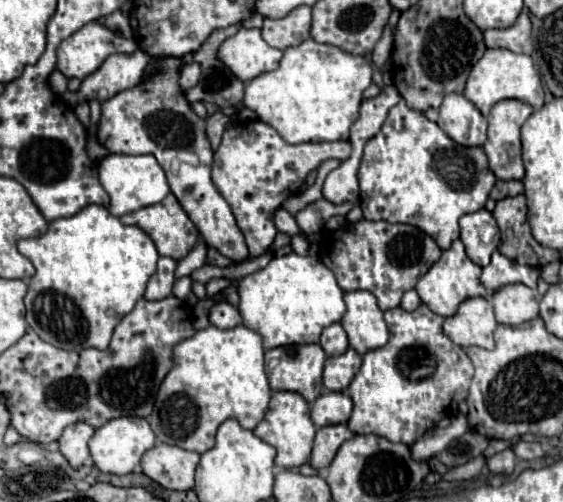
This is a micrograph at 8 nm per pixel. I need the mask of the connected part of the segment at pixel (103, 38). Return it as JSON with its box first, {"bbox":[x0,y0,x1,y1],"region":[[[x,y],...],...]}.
{"bbox":[56,21,136,79],"region":[[[92,21],[92,23],[84,25],[82,29],[78,29],[76,33],[72,33],[68,39],[62,41],[62,45],[56,51],[56,55],[58,55],[56,69],[62,75],[66,75],[68,79],[70,77],[84,79],[90,73],[94,73],[108,55],[112,55],[112,53],[134,53],[134,49],[136,49],[136,43],[134,41],[128,41],[128,39],[116,35],[114,31],[110,31],[108,27],[100,25],[98,21]]]}

